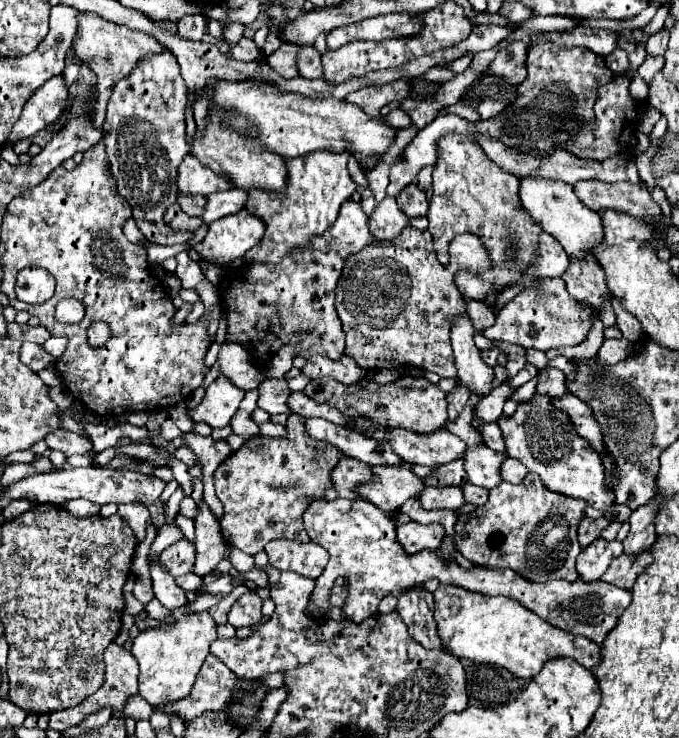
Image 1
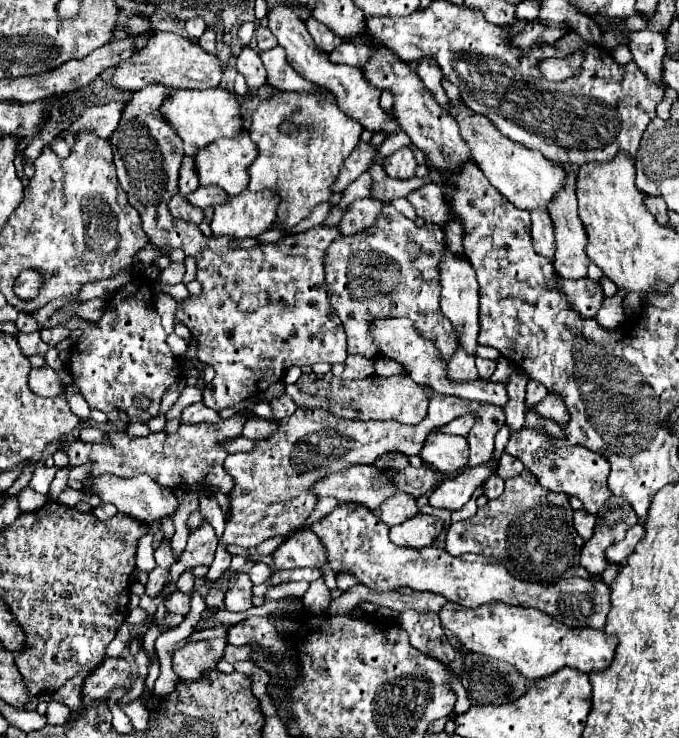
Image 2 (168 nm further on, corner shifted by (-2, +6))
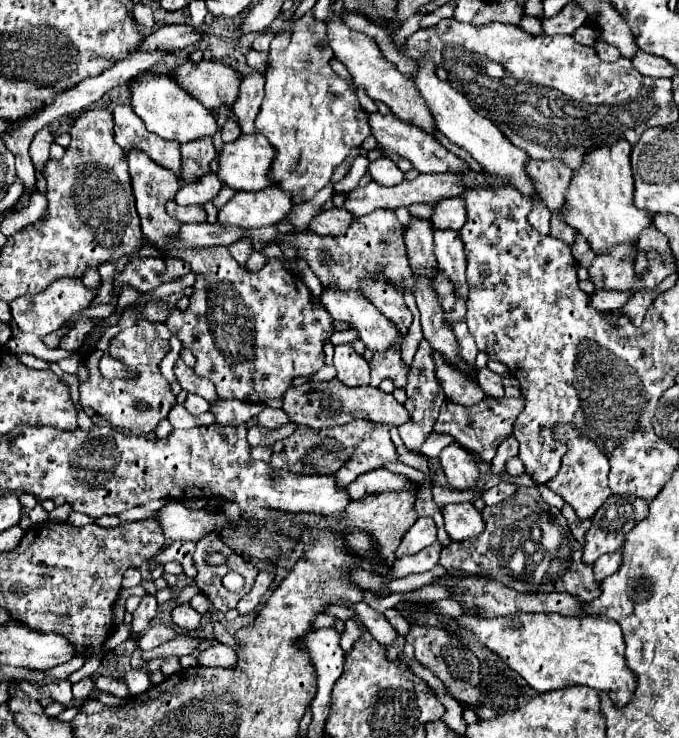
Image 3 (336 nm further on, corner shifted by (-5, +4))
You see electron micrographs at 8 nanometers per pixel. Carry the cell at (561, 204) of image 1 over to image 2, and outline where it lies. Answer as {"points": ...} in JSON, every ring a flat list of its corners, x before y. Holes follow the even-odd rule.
{"points":[[451,103,451,107,453,107,453,117,457,119,457,123,461,127,461,137,465,137,465,141,473,149,473,161,487,175,489,183,499,193,503,193,503,197,507,197,517,209,547,211,551,199,559,191,565,189,567,173,561,167,547,161,539,151,529,149,529,147,515,143,515,141,507,139,505,135,501,135,501,131,489,119,473,113,469,107,457,105,457,103]]}

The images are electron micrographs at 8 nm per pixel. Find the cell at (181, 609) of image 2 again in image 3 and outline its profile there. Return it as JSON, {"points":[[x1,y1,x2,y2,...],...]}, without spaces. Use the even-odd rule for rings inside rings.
{"points":[[184,603,184,605,174,607,174,611,172,611,172,621,174,621,174,625,176,625,178,629,182,629,182,631,196,631,196,629,202,627,202,625,200,625,202,615,196,613,196,611,190,607,190,603]]}

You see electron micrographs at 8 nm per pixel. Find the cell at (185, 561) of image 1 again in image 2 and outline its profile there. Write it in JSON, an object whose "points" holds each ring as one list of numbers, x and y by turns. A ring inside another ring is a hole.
{"points":[[157,565,157,567,149,573,149,581,147,581,147,591,145,591,145,593,151,595,151,597,159,595,159,591,165,587,167,579,169,579,169,569]]}

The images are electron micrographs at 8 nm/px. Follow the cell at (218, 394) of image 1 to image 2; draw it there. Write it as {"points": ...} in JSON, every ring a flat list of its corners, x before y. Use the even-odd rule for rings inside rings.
{"points":[[159,83,135,91,121,113,117,129,111,135,111,147,119,183,127,191,129,203,139,211,149,241,155,247,179,247,185,251,185,255,193,255,197,259,197,281,203,285,203,293,199,297,191,297,185,305,177,305,175,319,183,321,189,327,191,335,199,341,199,361,215,367,217,375,205,387,203,403,215,411,221,411,233,407,243,399,257,397,271,383,279,381,285,369,291,365,303,367,319,361,327,361,333,365,345,361,345,331,341,319,329,303,323,265,327,247,333,243,333,239,341,237,341,231,337,225,329,227,325,223,319,223,309,231,297,235,283,235,279,241,269,245,255,245,251,249,231,249,231,237,205,237,197,225,173,219,167,209,167,203,175,193,179,193,177,179,183,161,183,149,181,137,159,111,173,91,177,91,177,87]]}

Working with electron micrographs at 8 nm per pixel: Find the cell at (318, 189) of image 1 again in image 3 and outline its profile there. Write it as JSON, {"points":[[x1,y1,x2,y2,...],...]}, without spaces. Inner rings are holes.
{"points":[[312,13,302,15,282,33,278,33,270,43,268,69,264,73,264,101,256,117,256,129,272,143,276,149,276,159,272,165,272,177,280,189,292,191,292,203,304,203,312,199,332,177,338,163,342,163,352,147,360,147,362,141,370,135,368,115,362,111,356,91,340,79,332,67,330,59,334,57,332,47,328,45,328,27,322,21,316,21]]}

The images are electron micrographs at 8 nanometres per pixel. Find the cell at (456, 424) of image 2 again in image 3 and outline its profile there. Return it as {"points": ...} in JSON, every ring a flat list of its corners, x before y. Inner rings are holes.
{"points":[[430,433,428,439,424,441,424,445,420,447,420,453,424,453,426,457,436,457,444,445,450,445,454,439,450,435,442,435,442,433]]}

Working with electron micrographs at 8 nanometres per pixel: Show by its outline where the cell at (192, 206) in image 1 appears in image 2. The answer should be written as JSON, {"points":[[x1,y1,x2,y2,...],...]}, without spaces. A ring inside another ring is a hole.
{"points":[[185,155,183,165,181,165,181,173,179,173,179,193,183,197,187,197,195,189,197,189,197,173,193,173,193,157]]}

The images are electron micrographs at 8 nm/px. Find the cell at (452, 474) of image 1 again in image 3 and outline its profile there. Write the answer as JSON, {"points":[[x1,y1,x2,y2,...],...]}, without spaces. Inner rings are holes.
{"points":[[372,469,364,475,360,475,358,479,354,479,346,491,350,499,362,499,364,495,376,493,376,491,398,491,410,487,410,479,404,475,396,475,390,473,386,469]]}

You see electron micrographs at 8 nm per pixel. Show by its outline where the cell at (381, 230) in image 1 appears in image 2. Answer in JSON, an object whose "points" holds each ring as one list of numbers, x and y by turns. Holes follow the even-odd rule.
{"points":[[357,199,353,201,341,219,341,233,343,235,357,235,369,227,373,227,383,211,387,201,381,199]]}

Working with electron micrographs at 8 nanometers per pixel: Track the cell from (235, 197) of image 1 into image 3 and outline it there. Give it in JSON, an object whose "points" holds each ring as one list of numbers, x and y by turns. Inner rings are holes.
{"points":[[206,173,196,183,182,185,178,189,174,201,178,205,204,205,206,201,212,201,218,195,220,187,222,187,222,183,220,183,218,175,216,173]]}

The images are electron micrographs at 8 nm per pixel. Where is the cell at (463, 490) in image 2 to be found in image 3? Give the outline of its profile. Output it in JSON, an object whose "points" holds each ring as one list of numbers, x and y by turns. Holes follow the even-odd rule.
{"points":[[454,503,442,509,444,529,452,541,466,541,484,531,482,513,472,503]]}

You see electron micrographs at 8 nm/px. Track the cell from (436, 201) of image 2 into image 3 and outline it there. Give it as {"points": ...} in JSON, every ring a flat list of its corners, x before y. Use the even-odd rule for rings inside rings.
{"points":[[444,199,444,203,434,205,434,215,432,215,432,225,434,229,456,229,464,227,466,223,466,205,464,199]]}

